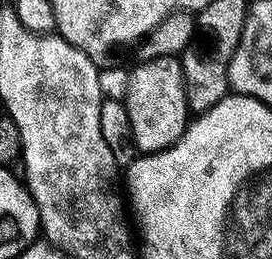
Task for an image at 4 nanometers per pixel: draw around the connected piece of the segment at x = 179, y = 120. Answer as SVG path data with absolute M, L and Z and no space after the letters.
M153 57L151 61L138 61L135 66L130 73L130 78L126 81L126 96L124 96L135 147L139 154L159 153L172 147L182 138L182 132L186 130L192 117L184 95L182 63L178 57Z

